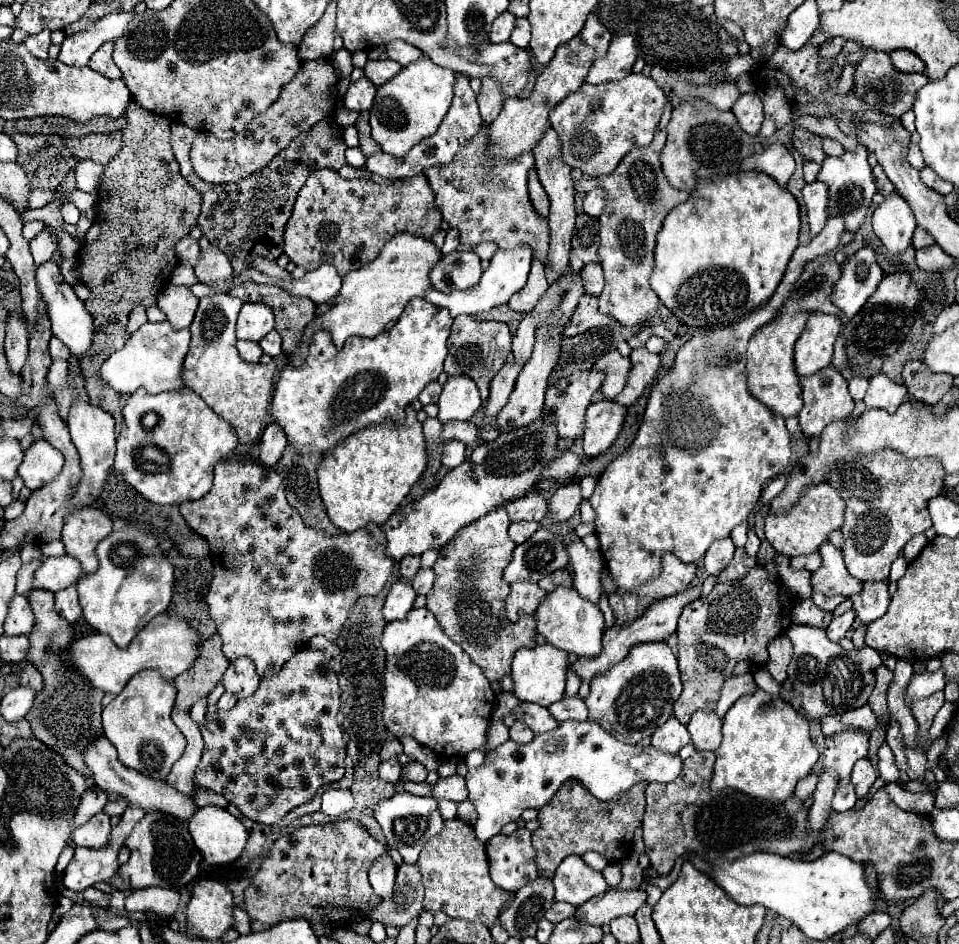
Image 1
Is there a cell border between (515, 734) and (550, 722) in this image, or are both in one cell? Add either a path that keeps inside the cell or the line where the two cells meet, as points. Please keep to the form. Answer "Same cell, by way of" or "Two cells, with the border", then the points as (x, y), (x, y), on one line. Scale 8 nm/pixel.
Two cells, with the border (515, 720), (519, 720), (520, 723), (525, 723), (529, 728), (531, 728), (534, 735)

